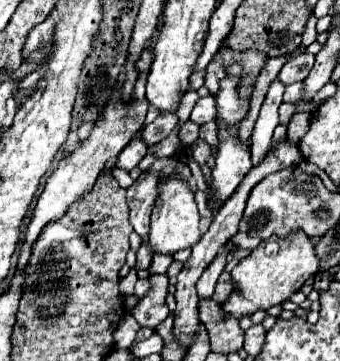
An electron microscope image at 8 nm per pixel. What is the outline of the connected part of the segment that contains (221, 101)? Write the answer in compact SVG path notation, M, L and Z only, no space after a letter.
M231 65L227 79L221 81L221 89L215 95L217 117L231 125L239 125L249 111L249 101L241 101L237 97L237 79L241 79L241 67Z

